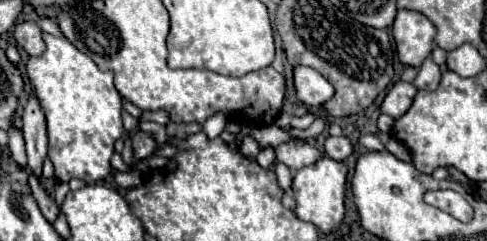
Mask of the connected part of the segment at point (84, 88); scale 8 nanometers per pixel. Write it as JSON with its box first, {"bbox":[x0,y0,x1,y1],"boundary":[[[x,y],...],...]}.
{"bbox":[27,35,123,183],"boundary":[[[43,35],[47,51],[41,57],[31,57],[27,75],[37,93],[37,99],[47,117],[49,159],[55,165],[55,177],[69,181],[73,177],[85,183],[95,183],[113,173],[111,157],[115,141],[123,135],[121,95],[113,85],[111,71],[99,71],[91,57],[83,55],[65,37]]]}

